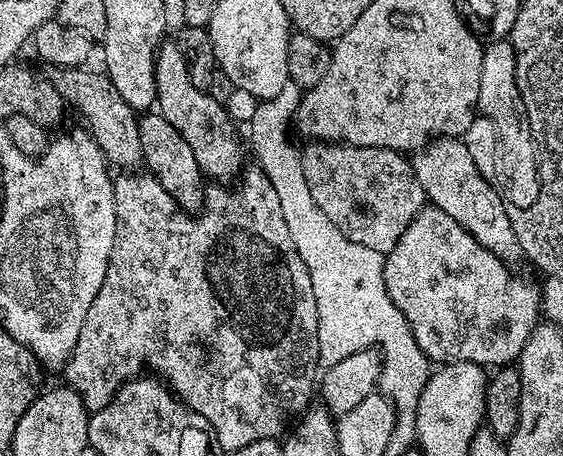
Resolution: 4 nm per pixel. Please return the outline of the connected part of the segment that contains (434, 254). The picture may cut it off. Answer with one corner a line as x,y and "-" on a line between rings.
432,205
426,206
414,217
413,223
406,228
404,235
398,240
393,251
384,256
383,263
383,274
385,275
387,294
393,299
394,305
405,315
406,321
410,325
410,330
413,331
413,337
417,340
417,345
420,347
422,353
435,365
451,364
453,362
473,362
471,353
465,355
465,351
463,351
463,343
465,343
467,335
469,335
469,333
475,333
475,329
477,329
477,333
481,333
481,329
483,329
483,333
493,333
493,327
491,327
491,325
493,325
493,319
491,319
491,317
497,317
501,311
511,309
511,307
505,307
505,297
515,295
519,289
527,289
527,291
529,291
529,287
534,282
527,277
513,278
508,269
510,268
506,262
503,262
499,257
493,255
488,249
481,247
455,219
449,217
449,215
446,215
443,211

